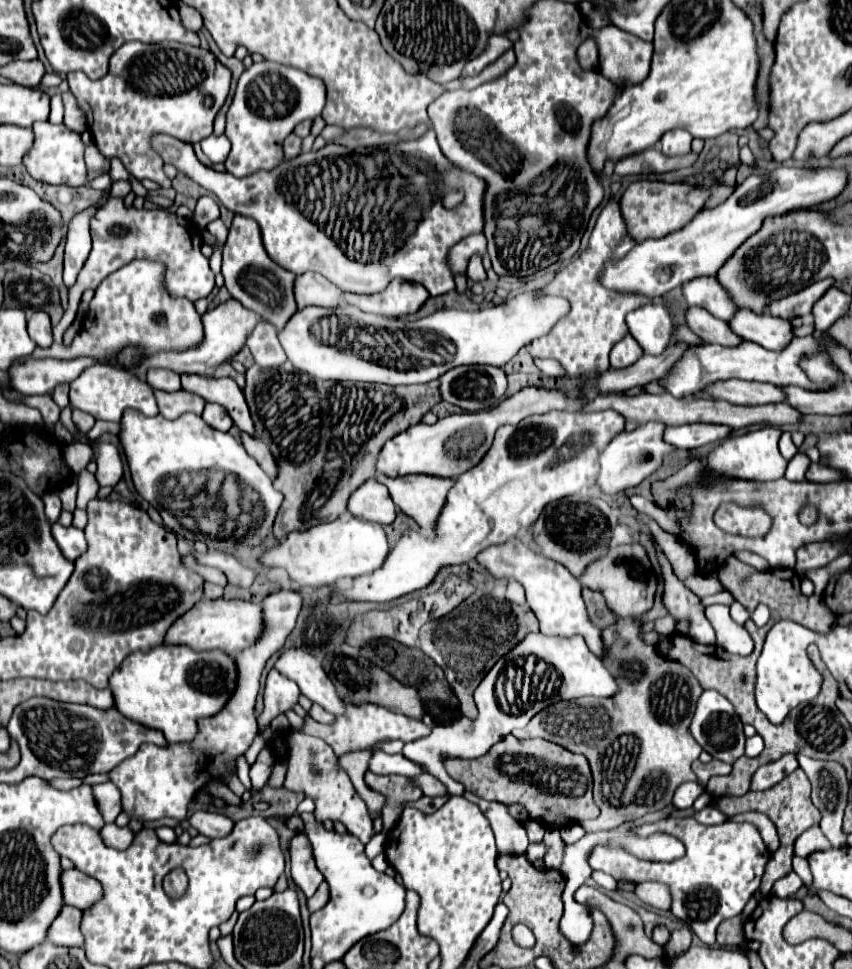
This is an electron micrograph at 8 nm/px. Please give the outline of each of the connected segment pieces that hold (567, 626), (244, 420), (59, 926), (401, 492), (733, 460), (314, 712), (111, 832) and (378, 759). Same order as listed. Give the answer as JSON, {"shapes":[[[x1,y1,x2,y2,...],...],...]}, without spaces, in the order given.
{"shapes":[[[519,538,515,540,507,540,505,544,497,544,491,546,489,550,483,550,477,558,475,558,491,576,495,578,515,578,527,594,527,604,533,610,533,614,539,618,541,622,541,632,545,632,547,636,573,636,573,634,581,634,589,646,589,650,603,658,603,644,601,644,601,630,597,626,591,624,583,598,581,598,581,584,579,580,569,574,569,570,563,564,557,564,555,560,541,556,537,552,533,552,533,548,529,548,525,542,521,542]],[[181,374,181,388,205,398,207,402,217,402,225,406,233,422,239,426,239,430,255,436,243,390,231,378,207,378,199,374]],[[63,906,47,930,47,942,59,946,83,946,79,922,81,922,81,910,73,906]],[[407,474,399,478,377,476,391,492,395,504,409,516,419,516,415,522,433,536,433,528,441,516,447,502,447,492,457,482,457,478,429,476,429,474]],[[763,426,743,436,731,436,723,444,719,444,713,452,709,452,709,456,705,458,707,468,711,470,711,474,719,474,719,476,733,476,733,478,745,478,745,480,777,480,785,474,785,468,787,468,787,460,781,456,779,446,777,446,779,438,781,438,781,430,777,426]],[[313,704,313,706,311,706,311,710,309,710,309,714,311,714,315,720,319,720,319,722,325,724,331,724,331,722,335,720,335,717,331,716,325,708,321,708,319,704]],[[105,824,101,830,99,830,103,842,111,848,127,848,133,840,133,832,125,826,125,828,119,828,117,824]],[[377,752,373,754,369,762,369,770,377,774,401,774,401,776,419,776,423,774,423,766,417,762,411,762,403,754,385,754]]]}

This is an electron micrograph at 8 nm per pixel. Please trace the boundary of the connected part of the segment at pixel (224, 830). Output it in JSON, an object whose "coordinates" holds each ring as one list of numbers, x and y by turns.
{"coordinates":[[197,810,191,818,189,824,203,836,209,838,221,838,229,834,229,828,233,828,233,822,217,812,205,812,205,810]]}

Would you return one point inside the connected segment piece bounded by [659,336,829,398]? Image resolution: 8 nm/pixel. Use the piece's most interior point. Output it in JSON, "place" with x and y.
{"place":[700,366]}

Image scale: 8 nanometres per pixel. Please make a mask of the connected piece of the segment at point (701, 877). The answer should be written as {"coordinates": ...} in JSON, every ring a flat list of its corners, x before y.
{"coordinates":[[663,818,653,824,643,824,637,828,639,836,649,836,651,832,665,832,679,838,685,844,685,856,673,862,647,862,621,848,607,848,599,845,589,856,593,870,603,870,615,880,645,882,655,880,669,886,671,892,671,912,675,918,685,920,691,930,705,942,715,944,715,928,733,916,739,916,745,908,749,896,761,884,763,868,771,856,759,830,751,822,723,822,717,826,703,826,693,818]]}

